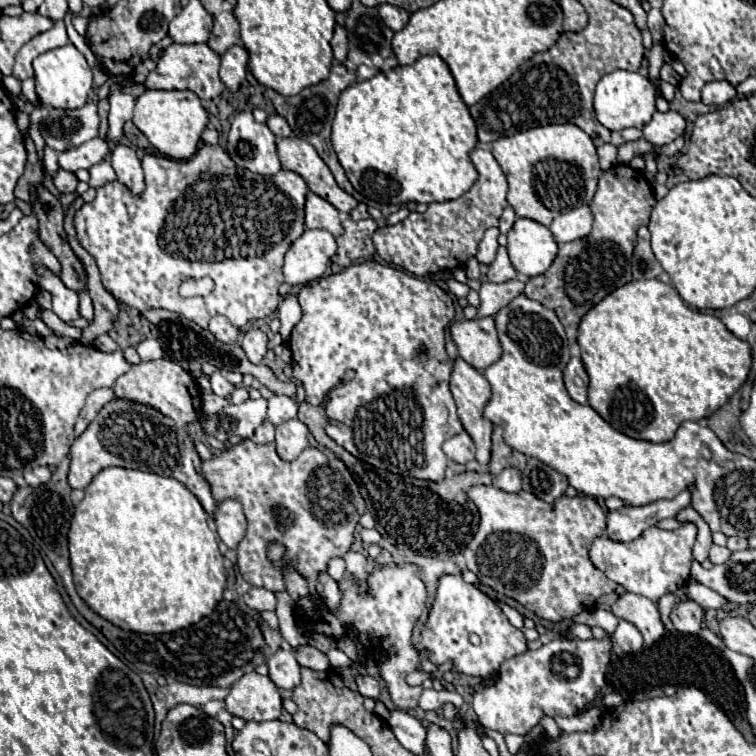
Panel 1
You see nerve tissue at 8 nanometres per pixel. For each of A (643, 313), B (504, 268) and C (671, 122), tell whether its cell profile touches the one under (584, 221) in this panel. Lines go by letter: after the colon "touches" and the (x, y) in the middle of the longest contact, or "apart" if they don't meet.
A: apart
B: apart
C: apart

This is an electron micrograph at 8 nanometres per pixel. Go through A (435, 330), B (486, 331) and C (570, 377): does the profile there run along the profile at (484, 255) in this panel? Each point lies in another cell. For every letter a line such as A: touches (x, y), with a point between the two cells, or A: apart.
A: apart
B: apart
C: apart

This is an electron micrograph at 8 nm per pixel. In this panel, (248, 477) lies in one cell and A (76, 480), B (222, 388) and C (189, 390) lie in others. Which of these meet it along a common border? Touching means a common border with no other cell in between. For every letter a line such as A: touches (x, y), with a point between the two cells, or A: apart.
A: touches (207, 482)
B: apart
C: apart

